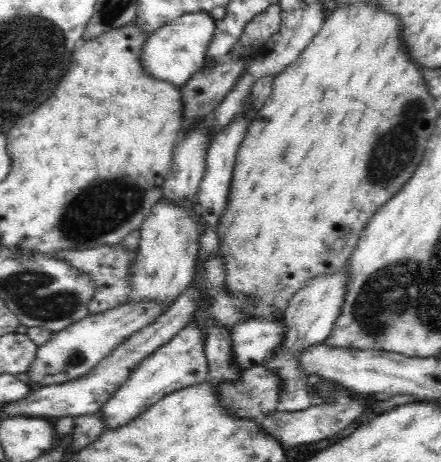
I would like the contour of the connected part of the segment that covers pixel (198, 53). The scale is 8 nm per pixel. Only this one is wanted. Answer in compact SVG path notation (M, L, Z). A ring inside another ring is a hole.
M191 11L183 14L164 26L153 31L142 50L142 61L146 71L152 77L168 79L169 82L181 86L198 70L205 66L205 56L213 40L216 20L210 17L208 11Z

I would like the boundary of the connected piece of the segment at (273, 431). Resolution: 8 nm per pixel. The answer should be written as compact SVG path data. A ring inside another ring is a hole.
M348 398L341 402L322 402L311 404L307 409L299 411L284 411L276 410L265 414L258 420L261 426L264 427L266 433L273 435L281 446L298 446L298 444L312 444L324 440L324 438L332 437L344 430L353 420L363 414L364 401L360 399Z

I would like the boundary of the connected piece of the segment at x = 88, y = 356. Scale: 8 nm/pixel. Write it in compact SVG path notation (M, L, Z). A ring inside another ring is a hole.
M136 299L135 302L126 302L116 308L97 315L88 315L70 326L54 332L52 338L42 344L36 357L27 370L32 384L41 384L42 387L74 380L87 371L92 370L100 360L106 358L120 343L132 334L151 325L156 318L166 310L168 303L162 299Z

